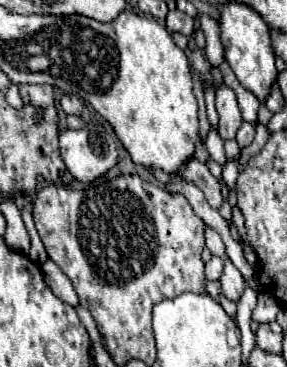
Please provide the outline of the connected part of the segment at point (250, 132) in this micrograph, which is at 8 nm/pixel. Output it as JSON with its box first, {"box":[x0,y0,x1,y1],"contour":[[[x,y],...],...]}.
{"box":[235,122,255,150],"contour":[[[243,122],[241,128],[237,130],[235,140],[237,140],[239,148],[243,150],[243,148],[247,148],[247,146],[253,142],[253,136],[255,136],[255,124],[247,124],[247,122]]]}

